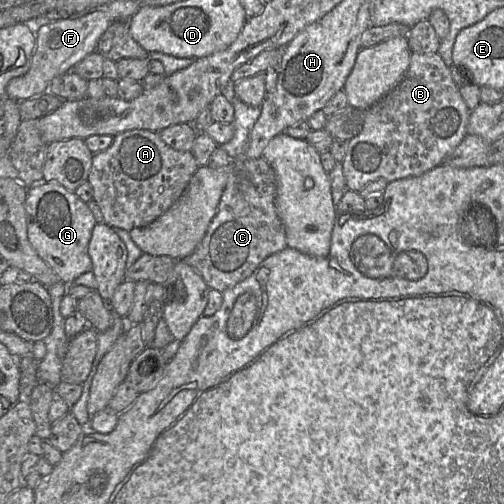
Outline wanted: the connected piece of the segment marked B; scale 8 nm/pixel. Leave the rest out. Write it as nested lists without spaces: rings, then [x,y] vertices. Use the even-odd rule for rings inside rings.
[[[412,52],[408,70],[400,83],[380,101],[366,109],[361,132],[348,141],[346,154],[341,162],[346,179],[346,189],[359,192],[379,178],[388,182],[420,176],[440,165],[467,135],[471,110],[466,105],[459,87],[454,82],[450,67],[438,53]]]

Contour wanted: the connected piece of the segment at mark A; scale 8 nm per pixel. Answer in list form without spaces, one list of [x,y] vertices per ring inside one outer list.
[[[133,129],[113,136],[109,148],[93,154],[88,182],[93,188],[92,199],[103,214],[103,223],[111,228],[130,231],[144,227],[163,215],[183,194],[199,165],[191,151],[178,151],[167,145],[159,132]]]

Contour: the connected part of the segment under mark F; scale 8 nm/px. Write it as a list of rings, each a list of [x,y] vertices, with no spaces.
[[[104,8],[94,9],[83,15],[44,19],[35,26],[36,47],[32,62],[26,74],[12,79],[7,87],[7,95],[21,101],[48,92],[53,78],[72,71],[77,63],[96,51],[97,43],[112,23]]]

